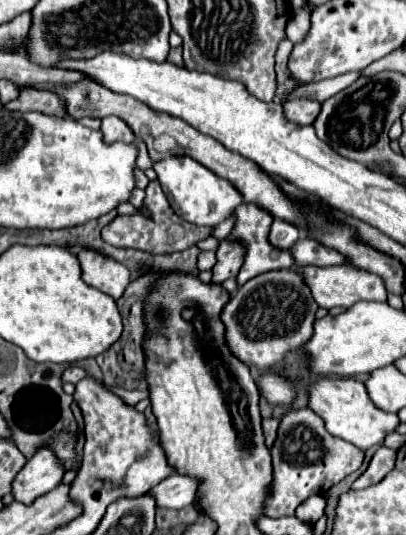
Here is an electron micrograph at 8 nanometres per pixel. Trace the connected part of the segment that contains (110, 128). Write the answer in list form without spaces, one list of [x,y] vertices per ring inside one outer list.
[[[108,116],[102,120],[102,134],[106,134],[106,142],[134,142],[136,134],[132,132],[132,128],[120,120],[118,116]]]

